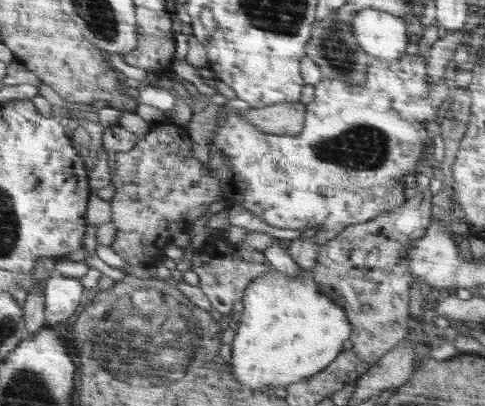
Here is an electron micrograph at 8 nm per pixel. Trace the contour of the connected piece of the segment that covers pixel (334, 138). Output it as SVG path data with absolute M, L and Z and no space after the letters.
M403 55L400 59L392 60L391 62L379 61L373 58L368 65L368 80L365 84L349 84L344 80L333 80L323 78L321 82L314 85L315 98L309 102L307 106L307 115L304 118L304 130L296 135L288 133L266 133L257 129L256 125L249 119L245 118L235 109L229 110L224 114L224 106L219 106L218 118L213 120L211 130L213 130L213 143L207 146L210 148L211 156L209 157L208 171L213 177L220 181L221 192L224 193L224 203L227 208L233 206L243 206L245 210L249 210L251 214L259 216L263 222L267 222L269 226L277 228L290 228L306 230L307 228L317 227L318 231L312 237L312 240L319 242L320 246L340 234L344 228L357 223L364 223L368 220L375 219L379 215L383 215L387 211L397 210L409 196L405 196L405 176L407 174L416 174L419 162L424 158L425 152L429 148L434 148L433 137L435 134L429 132L429 122L439 121L439 114L442 113L444 107L450 100L451 91L447 86L445 77L435 81L433 89L429 87L429 74L427 55Z

